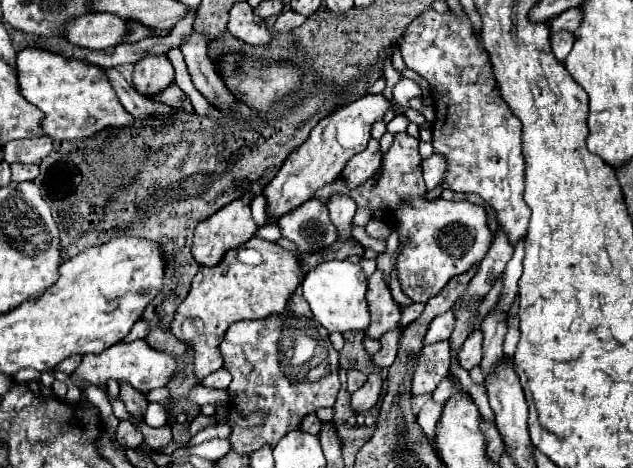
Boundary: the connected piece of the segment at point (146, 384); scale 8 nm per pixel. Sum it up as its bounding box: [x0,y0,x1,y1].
[70,340,176,392]

